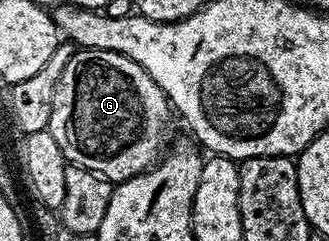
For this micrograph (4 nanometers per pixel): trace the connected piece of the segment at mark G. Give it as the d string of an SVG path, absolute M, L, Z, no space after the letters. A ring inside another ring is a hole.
M77 48L71 54L51 102L51 118L47 131L59 142L66 161L83 166L114 182L129 180L145 172L162 159L161 147L165 144L165 127L171 117L171 105L165 91L131 58L111 50Z

